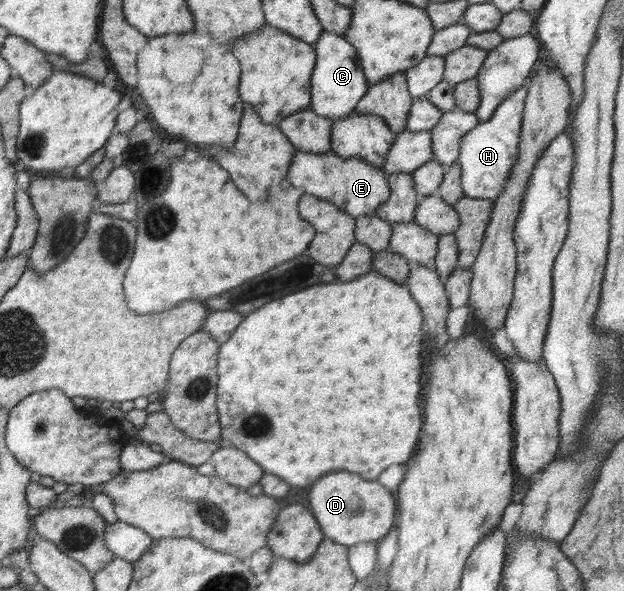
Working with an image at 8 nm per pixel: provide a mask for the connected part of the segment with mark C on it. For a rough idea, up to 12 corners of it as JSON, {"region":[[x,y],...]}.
{"region":[[324,31],[314,43],[314,113],[334,121],[370,88],[358,50]]}

